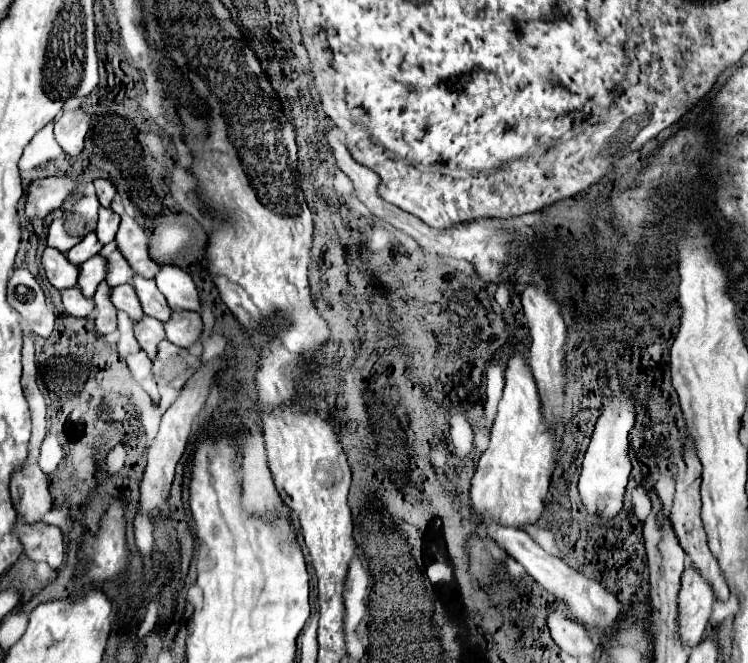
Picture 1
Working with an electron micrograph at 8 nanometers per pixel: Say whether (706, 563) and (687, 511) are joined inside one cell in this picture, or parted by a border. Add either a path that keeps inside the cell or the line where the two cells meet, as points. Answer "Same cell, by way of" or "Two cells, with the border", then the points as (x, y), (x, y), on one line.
Same cell, by way of (699, 549)

